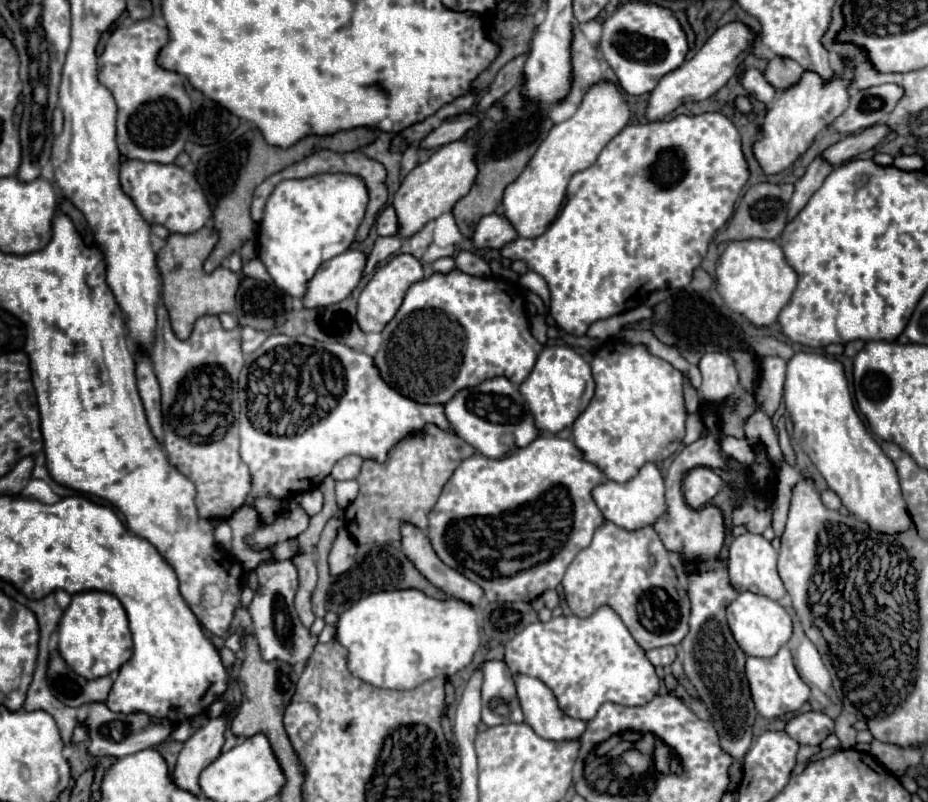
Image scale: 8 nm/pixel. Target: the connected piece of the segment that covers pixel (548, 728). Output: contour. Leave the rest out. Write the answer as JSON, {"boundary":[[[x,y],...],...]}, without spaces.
{"boundary":[[[517,676],[517,696],[525,714],[525,724],[529,724],[545,740],[577,740],[585,722],[575,720],[561,712],[551,690],[537,678]]]}

